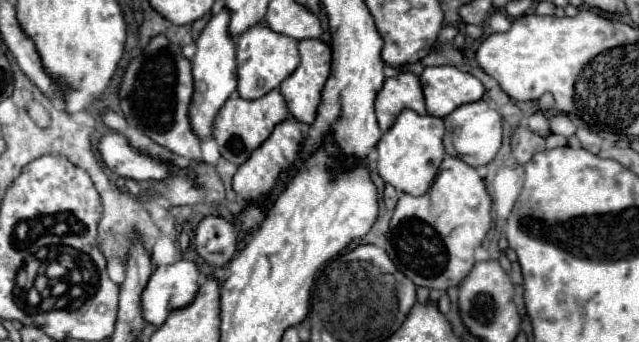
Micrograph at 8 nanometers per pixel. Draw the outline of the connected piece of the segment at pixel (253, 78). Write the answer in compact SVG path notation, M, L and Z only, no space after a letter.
M257 23L235 37L237 45L237 93L243 99L259 99L271 89L277 89L299 65L297 41L293 37L275 33L267 23Z

